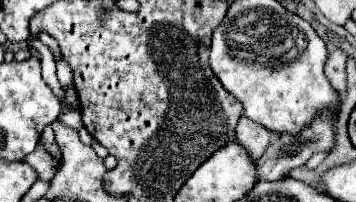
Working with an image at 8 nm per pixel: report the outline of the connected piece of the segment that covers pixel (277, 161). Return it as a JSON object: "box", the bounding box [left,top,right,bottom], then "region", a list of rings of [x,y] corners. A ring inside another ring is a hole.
{"box":[259,113,335,179],"region":[[[323,113],[321,119],[315,119],[315,123],[311,123],[311,127],[307,127],[307,131],[295,139],[291,139],[291,135],[275,135],[259,159],[259,179],[283,179],[291,169],[305,165],[313,153],[331,151],[333,127],[335,119]]]}

